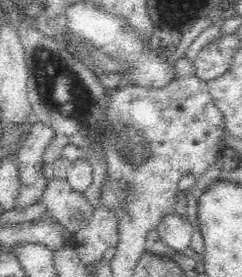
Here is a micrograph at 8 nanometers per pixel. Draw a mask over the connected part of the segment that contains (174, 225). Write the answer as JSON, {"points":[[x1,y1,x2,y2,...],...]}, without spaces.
{"points":[[171,215,157,227,159,241,165,247,175,249,177,253,183,253,185,249,191,247,191,239,193,239,195,231,197,229,193,229,191,223,187,219,183,219,181,215]]}

